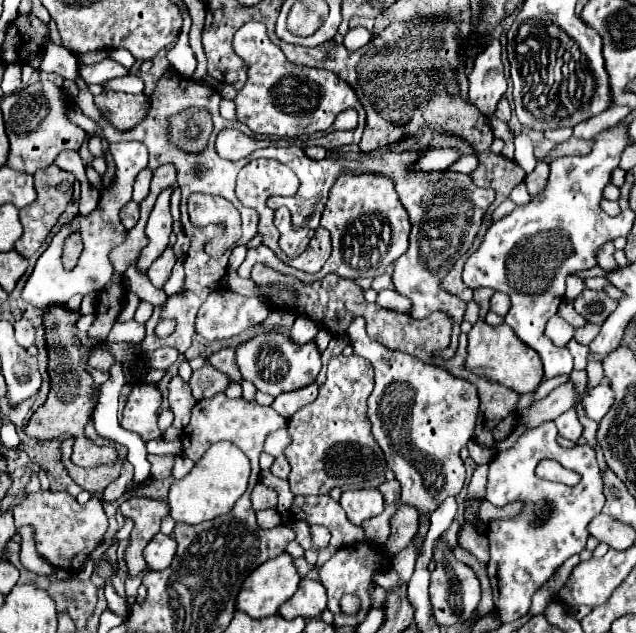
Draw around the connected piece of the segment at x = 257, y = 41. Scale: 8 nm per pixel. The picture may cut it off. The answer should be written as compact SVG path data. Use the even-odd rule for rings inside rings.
M245 23L233 39L235 53L249 65L247 81L243 89L233 99L237 121L245 123L253 133L275 135L275 137L299 137L307 135L301 127L303 117L311 119L311 133L327 131L335 117L345 109L355 109L359 113L359 125L353 131L353 143L359 143L365 127L365 109L357 101L355 91L339 79L335 73L315 67L301 67L287 61L283 51L271 43L263 23ZM351 97L351 99L349 99Z

